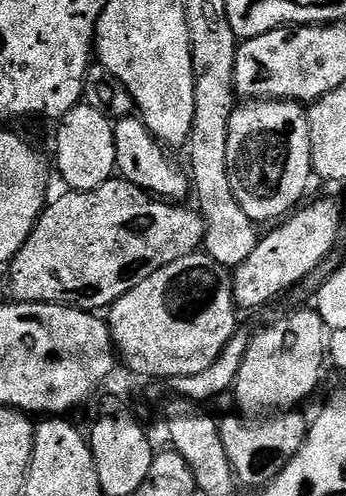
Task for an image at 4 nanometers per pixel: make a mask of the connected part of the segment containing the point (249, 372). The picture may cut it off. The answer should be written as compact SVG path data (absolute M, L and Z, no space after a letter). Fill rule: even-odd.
M308 307L285 314L280 321L273 322L268 329L261 330L256 337L252 336L248 340L241 371L233 386L238 412L255 419L260 415L274 415L302 406L299 404L319 385L319 376L323 373L323 359L325 363L325 326L318 312Z

